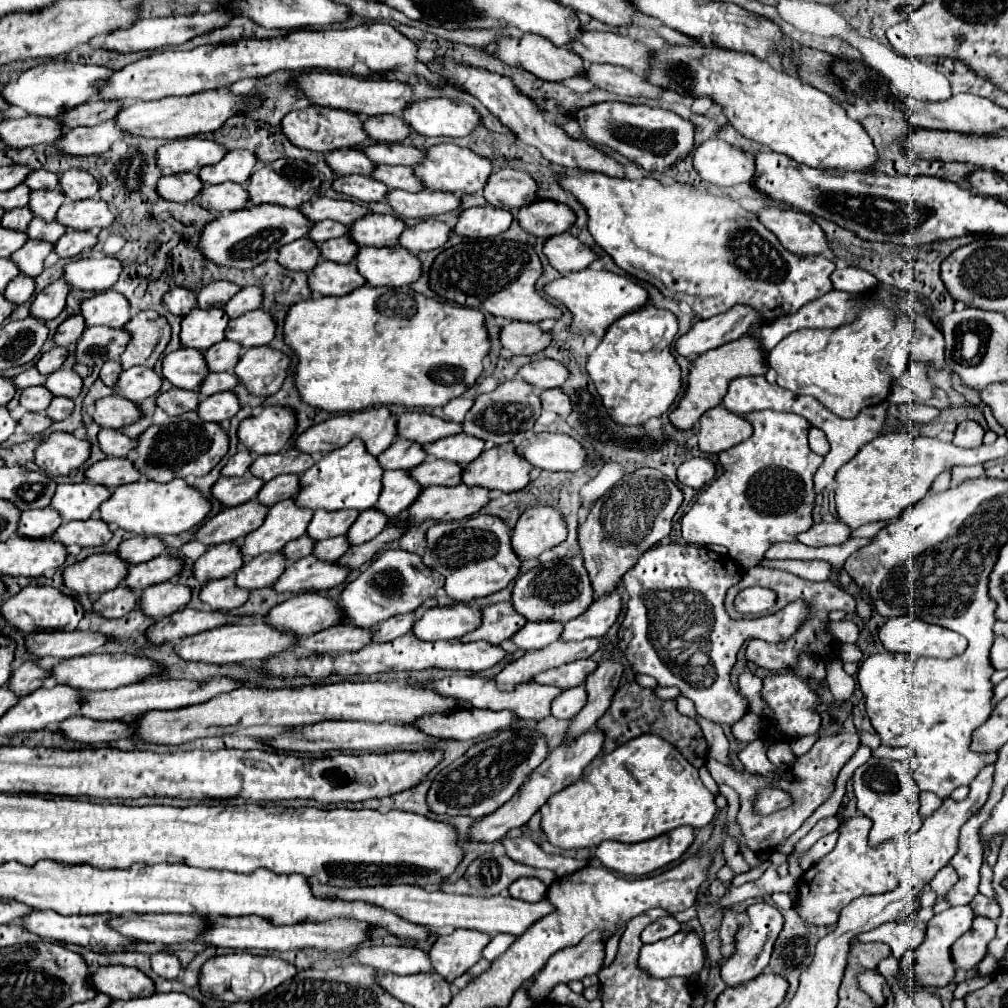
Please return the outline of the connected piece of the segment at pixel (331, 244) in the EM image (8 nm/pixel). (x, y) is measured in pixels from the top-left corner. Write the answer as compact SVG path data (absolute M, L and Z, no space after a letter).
M338 237L338 239L330 239L324 241L320 245L322 257L334 263L352 263L354 255L358 253L358 245L350 239L350 237Z

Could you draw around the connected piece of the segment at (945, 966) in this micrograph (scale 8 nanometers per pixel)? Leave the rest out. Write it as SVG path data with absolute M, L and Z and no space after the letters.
M962 905L962 907L950 907L946 911L942 911L940 915L934 915L930 921L928 921L928 929L926 929L926 939L922 945L914 947L906 959L904 959L904 965L908 969L908 961L912 963L912 957L914 957L914 963L912 963L912 971L914 971L914 979L922 985L930 985L930 987L942 987L946 983L950 983L954 979L954 963L950 959L950 945L960 937L964 935L970 927L972 927L972 921L974 921L974 911L970 905Z

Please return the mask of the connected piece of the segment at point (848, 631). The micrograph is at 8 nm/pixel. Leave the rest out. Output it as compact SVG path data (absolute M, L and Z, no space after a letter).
M852 621L830 623L830 625L828 625L828 631L832 633L834 639L838 639L838 641L842 641L842 643L856 643L856 641L858 641L858 635L860 635L858 625L852 623Z

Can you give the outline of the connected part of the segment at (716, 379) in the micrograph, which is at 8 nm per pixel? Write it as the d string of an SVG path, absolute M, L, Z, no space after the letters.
M744 335L736 341L730 341L726 345L720 345L716 349L698 355L688 375L688 389L678 409L670 415L670 421L678 429L692 429L708 409L718 407L722 403L730 379L742 375L766 375L768 365L764 365L764 361L766 361L766 351L762 351L762 343L758 343L758 335Z

